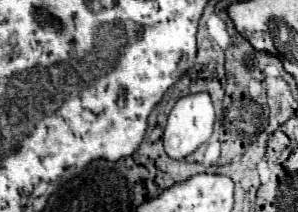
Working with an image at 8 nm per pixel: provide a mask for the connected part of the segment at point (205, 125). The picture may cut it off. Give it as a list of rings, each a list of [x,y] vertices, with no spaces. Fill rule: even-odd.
[[[196,93],[178,99],[164,129],[164,149],[168,157],[184,159],[194,153],[210,139],[212,125],[214,105],[208,93]]]

